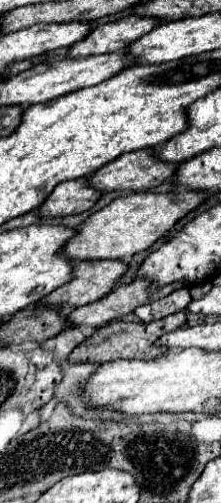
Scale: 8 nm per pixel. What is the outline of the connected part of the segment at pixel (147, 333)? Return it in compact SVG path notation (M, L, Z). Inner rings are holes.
M178 311L174 315L168 315L160 321L152 323L126 323L126 321L114 321L100 329L96 329L88 339L84 339L68 357L70 363L104 363L104 361L116 361L116 359L154 359L162 355L166 349L154 347L154 341L162 337L164 333L170 333L186 323L186 313Z

